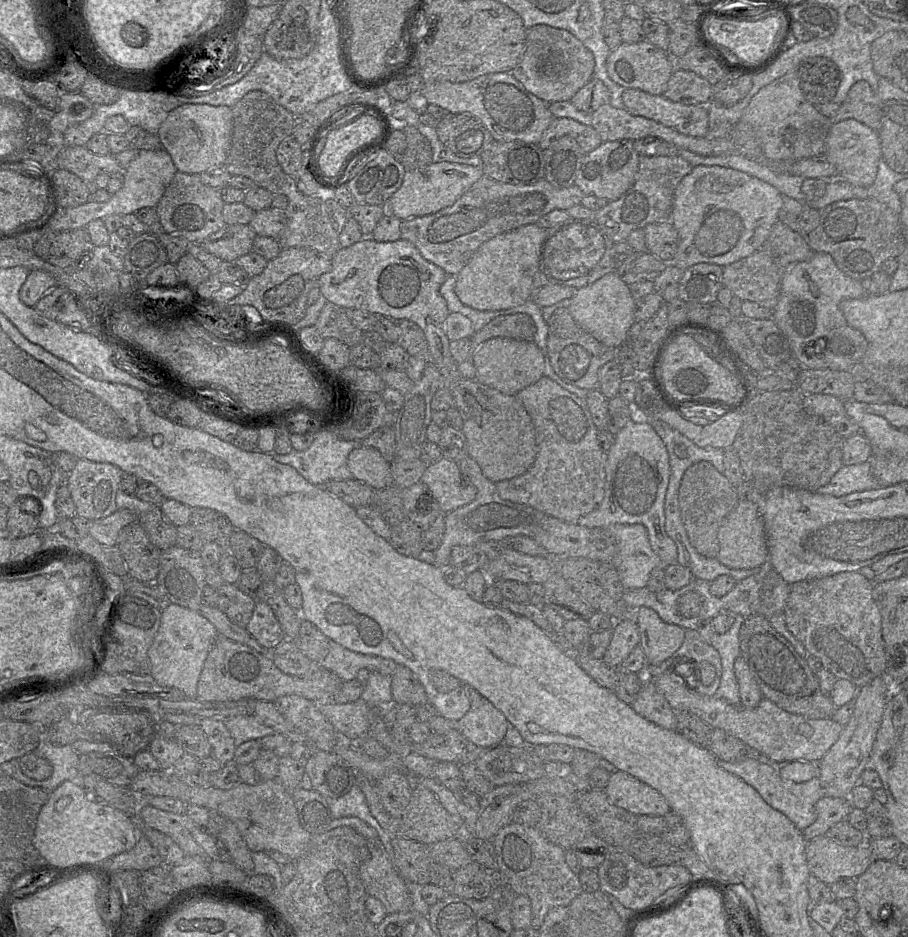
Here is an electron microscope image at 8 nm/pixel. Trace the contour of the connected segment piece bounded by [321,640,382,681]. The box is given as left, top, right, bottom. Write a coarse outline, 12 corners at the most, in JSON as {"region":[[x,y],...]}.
{"region":[[332,640],[321,666],[343,681],[382,658],[354,652]]}

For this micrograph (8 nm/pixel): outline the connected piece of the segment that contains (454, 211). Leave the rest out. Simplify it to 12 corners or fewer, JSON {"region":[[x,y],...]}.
{"region":[[482,176],[401,239],[456,276],[484,242],[580,205],[575,184]]}

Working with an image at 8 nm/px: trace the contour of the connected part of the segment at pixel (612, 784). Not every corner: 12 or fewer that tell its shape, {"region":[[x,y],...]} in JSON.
{"region":[[624,771],[604,791],[635,816],[671,811],[660,792]]}

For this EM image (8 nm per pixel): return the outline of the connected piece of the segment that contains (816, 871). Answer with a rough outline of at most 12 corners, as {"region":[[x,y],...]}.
{"region":[[808,841],[810,874],[827,885],[859,877],[874,860],[866,843]]}

